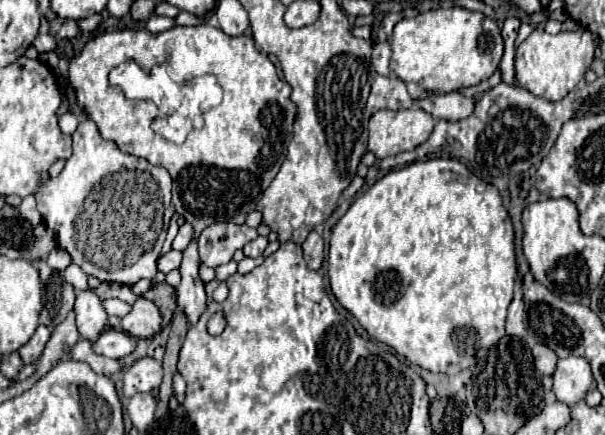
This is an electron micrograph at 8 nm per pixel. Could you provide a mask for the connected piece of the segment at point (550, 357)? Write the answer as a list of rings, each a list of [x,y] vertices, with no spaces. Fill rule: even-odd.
[[[536,343],[532,347],[532,355],[534,355],[534,365],[542,375],[552,375],[554,373],[558,357],[556,357],[556,353],[552,353],[552,349],[548,349],[546,345]]]

